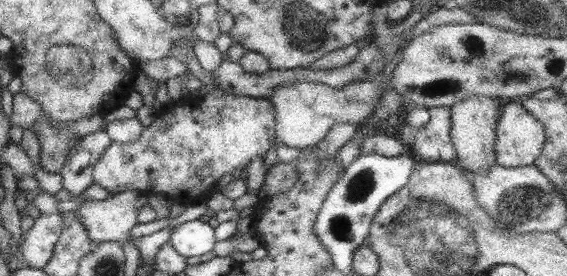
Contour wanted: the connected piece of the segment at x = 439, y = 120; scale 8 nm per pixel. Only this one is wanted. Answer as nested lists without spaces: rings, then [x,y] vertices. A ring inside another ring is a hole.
[[[432,107],[429,114],[429,122],[425,127],[416,128],[414,140],[410,145],[416,150],[422,162],[448,163],[456,159],[456,149],[450,139],[450,107]]]

